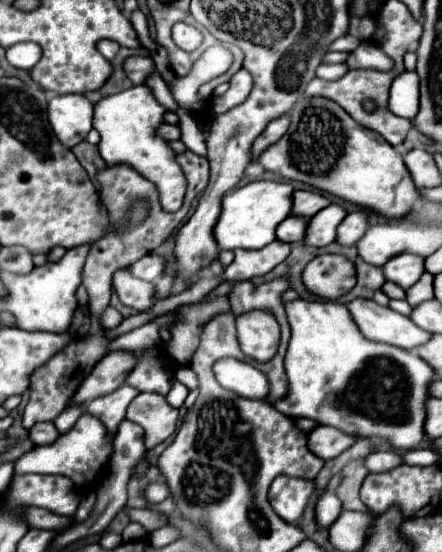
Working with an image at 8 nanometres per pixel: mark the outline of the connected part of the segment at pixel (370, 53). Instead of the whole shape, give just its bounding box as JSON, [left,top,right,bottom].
[346,43,394,71]

